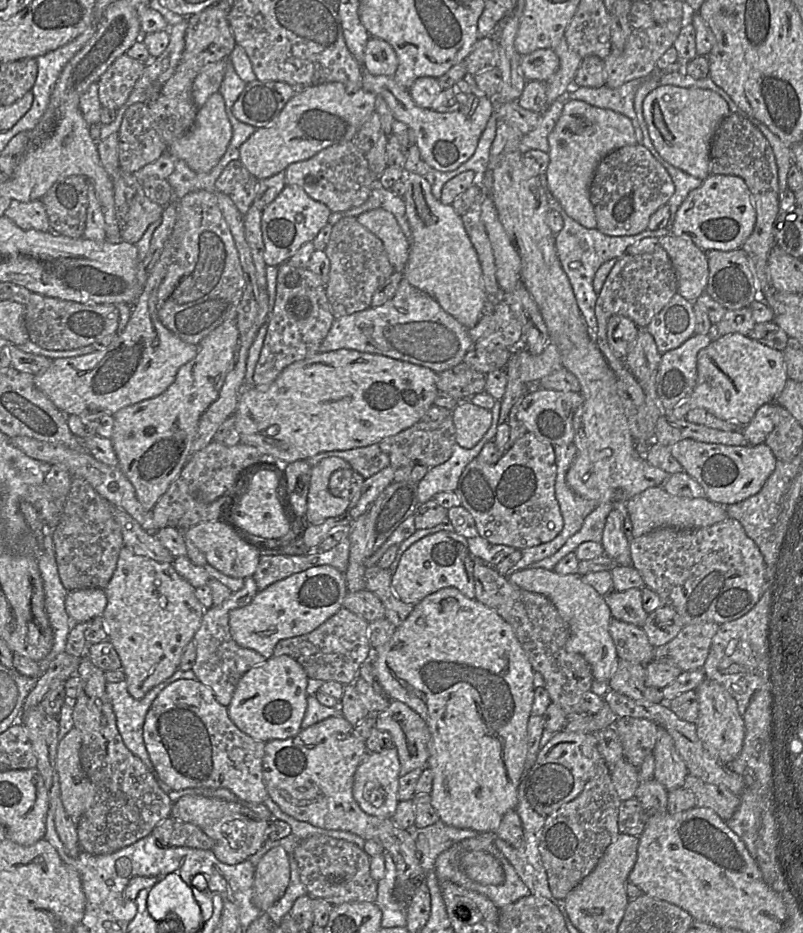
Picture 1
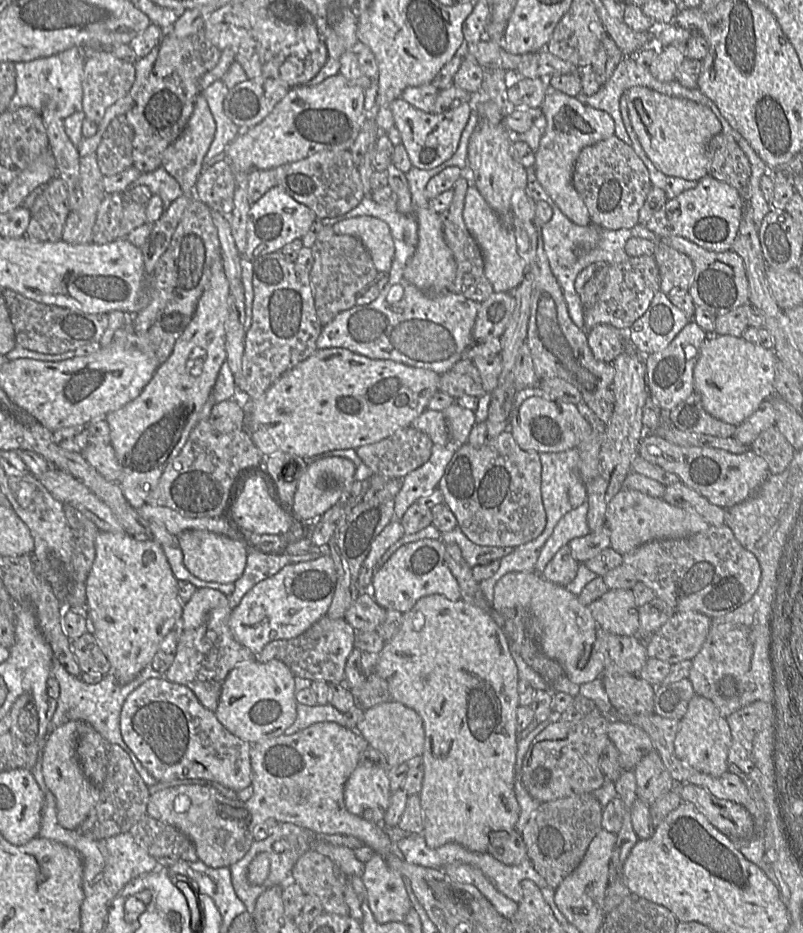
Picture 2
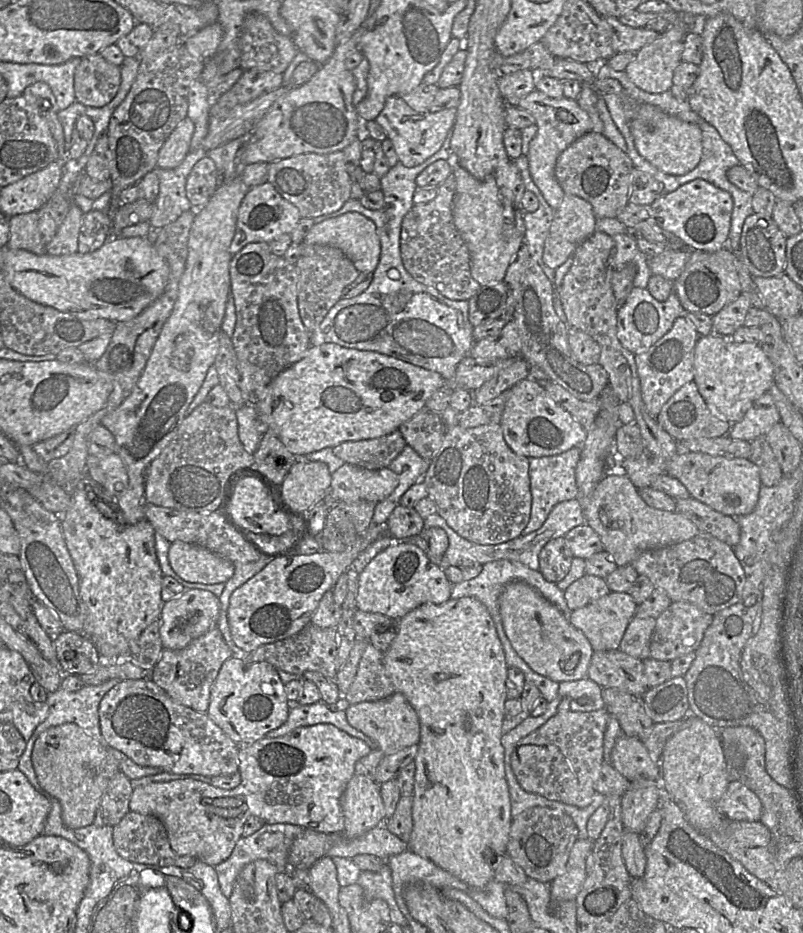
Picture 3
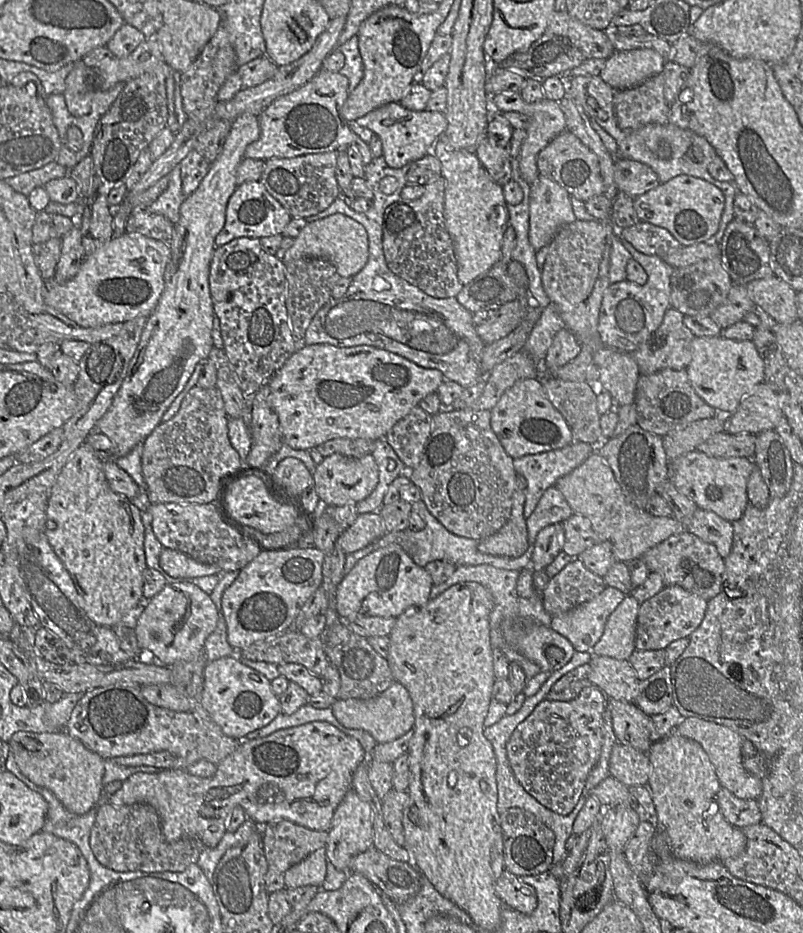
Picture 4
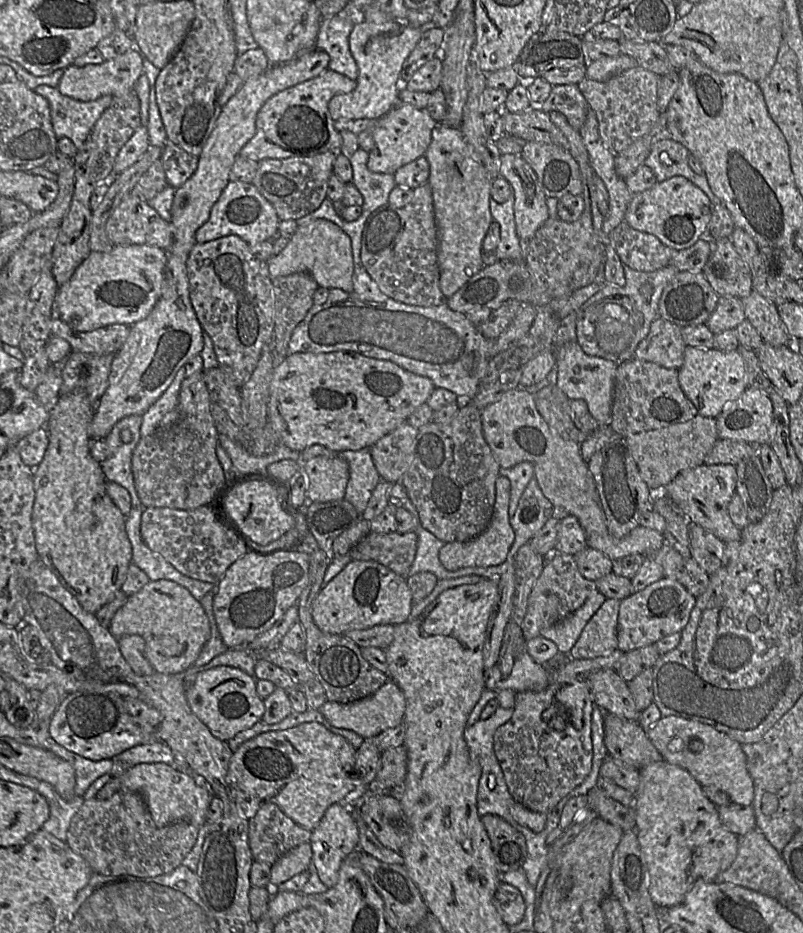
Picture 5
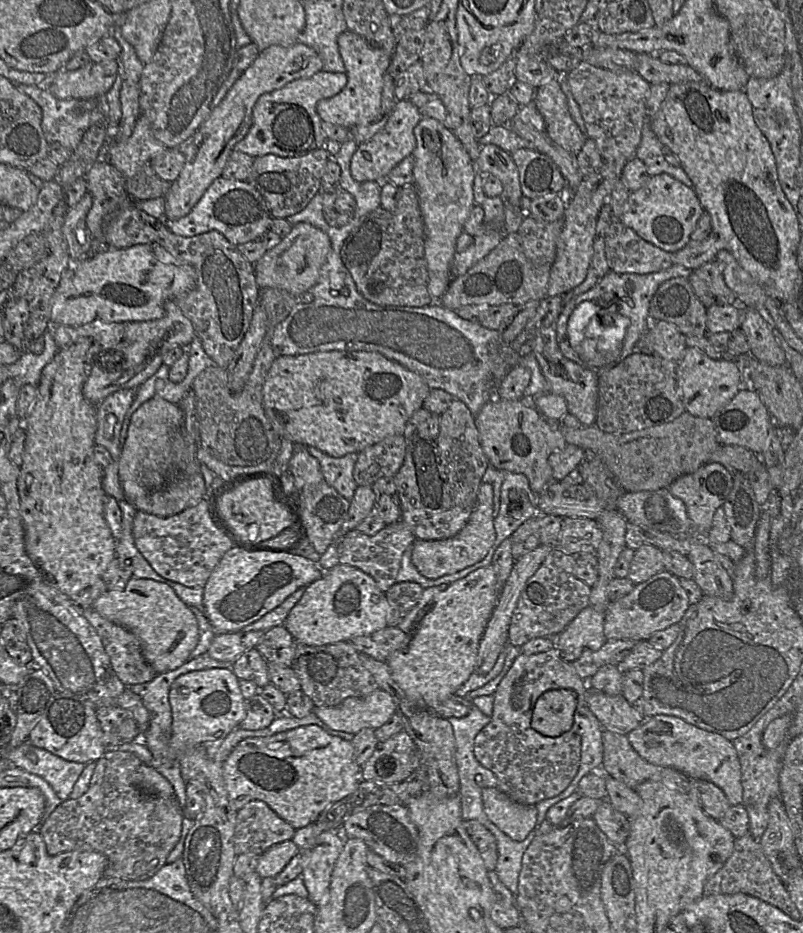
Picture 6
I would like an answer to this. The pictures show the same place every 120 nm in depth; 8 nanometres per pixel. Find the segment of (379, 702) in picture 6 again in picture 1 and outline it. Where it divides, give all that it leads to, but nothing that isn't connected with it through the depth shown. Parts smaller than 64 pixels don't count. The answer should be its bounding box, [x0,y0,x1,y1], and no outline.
[375,700,430,776]

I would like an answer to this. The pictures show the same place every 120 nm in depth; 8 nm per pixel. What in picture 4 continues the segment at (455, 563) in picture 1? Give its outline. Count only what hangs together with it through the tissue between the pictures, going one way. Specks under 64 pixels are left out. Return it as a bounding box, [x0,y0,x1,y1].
[335,544,432,623]

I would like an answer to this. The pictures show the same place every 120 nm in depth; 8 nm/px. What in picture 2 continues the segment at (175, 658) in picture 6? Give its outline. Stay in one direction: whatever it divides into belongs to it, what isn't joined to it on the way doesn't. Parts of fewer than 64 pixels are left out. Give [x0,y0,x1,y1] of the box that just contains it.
[182,588,228,630]

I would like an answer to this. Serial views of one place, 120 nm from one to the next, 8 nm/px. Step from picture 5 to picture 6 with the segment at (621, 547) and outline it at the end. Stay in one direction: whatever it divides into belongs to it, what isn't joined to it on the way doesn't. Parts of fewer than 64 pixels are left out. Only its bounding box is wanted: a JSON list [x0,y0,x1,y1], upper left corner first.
[475,397,568,493]

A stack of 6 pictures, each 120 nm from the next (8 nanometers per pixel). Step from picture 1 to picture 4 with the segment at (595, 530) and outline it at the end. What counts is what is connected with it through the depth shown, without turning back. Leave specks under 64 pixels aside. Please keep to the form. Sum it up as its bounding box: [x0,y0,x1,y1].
[526,486,573,549]

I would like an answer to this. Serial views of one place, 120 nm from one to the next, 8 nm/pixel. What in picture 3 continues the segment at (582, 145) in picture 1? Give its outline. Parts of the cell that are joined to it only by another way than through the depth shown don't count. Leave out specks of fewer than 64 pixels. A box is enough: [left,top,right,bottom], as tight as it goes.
[517,90,592,209]

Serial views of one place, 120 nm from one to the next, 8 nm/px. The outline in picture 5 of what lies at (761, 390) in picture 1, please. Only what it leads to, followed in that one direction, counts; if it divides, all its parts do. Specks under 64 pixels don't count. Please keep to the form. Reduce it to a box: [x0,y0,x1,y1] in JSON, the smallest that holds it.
[678,345,748,418]

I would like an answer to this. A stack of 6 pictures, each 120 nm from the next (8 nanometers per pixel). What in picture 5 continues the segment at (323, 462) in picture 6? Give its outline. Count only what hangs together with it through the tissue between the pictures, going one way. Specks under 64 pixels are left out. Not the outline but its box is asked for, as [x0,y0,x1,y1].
[332,448,381,516]

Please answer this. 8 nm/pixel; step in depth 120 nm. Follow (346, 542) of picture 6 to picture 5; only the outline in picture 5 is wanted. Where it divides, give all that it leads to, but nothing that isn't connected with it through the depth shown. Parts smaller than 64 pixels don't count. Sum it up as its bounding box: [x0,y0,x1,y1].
[348,531,417,578]

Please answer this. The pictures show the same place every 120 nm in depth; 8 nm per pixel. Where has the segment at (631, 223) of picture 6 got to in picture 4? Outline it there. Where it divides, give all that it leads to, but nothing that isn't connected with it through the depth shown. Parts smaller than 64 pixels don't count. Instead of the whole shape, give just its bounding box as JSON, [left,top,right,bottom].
[633,175,725,246]

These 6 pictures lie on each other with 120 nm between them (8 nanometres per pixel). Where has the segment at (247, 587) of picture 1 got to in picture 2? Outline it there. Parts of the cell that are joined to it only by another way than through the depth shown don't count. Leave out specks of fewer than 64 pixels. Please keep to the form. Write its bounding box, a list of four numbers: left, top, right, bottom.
[163,603,255,710]

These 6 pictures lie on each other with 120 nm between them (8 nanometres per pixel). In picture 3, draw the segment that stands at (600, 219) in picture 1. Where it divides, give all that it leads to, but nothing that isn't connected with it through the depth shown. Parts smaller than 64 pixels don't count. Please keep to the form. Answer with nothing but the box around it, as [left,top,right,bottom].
[555,132,635,218]

